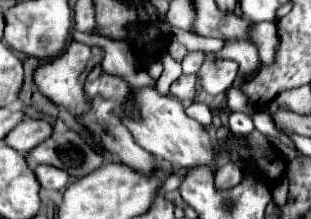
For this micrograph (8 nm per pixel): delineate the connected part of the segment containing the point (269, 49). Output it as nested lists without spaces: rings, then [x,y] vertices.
[[[251,23],[251,39],[259,49],[261,63],[271,63],[277,45],[277,29],[273,23]]]

